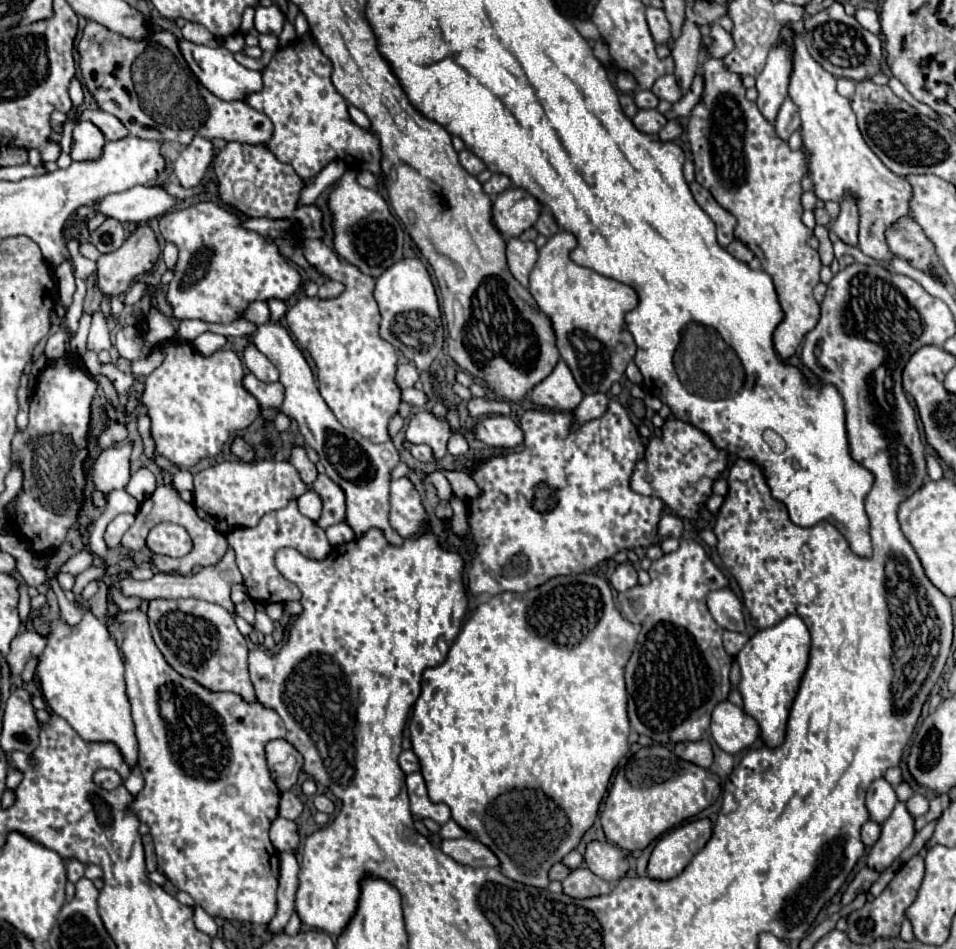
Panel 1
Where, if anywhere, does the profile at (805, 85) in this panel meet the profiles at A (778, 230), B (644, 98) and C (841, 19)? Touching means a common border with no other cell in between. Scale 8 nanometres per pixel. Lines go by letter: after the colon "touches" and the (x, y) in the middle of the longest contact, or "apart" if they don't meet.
A: touches (807, 159)
B: apart
C: touches (815, 59)

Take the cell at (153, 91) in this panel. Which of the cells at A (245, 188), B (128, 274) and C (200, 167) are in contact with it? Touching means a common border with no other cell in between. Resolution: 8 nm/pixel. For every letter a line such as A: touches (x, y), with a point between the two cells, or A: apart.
A: touches (244, 143)
B: apart
C: touches (195, 136)

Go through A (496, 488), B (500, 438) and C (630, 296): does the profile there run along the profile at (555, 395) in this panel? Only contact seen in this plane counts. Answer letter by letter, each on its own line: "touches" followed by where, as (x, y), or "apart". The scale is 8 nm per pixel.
A: touches (553, 409)
B: apart
C: touches (573, 375)

